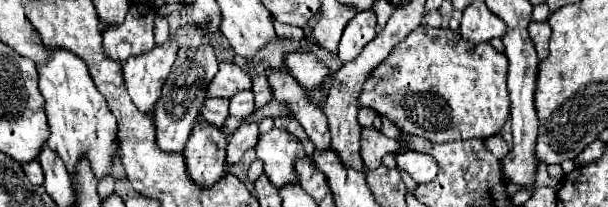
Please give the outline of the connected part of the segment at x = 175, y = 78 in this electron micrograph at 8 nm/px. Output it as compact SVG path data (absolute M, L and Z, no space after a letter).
M207 43L201 45L181 65L173 65L173 69L163 85L161 99L155 105L155 131L157 131L157 145L161 151L183 153L189 133L197 125L197 117L209 121L215 127L217 125L221 127L223 121L229 117L229 101L227 99L209 99L207 97L207 85L215 77L217 69L219 69L219 63L215 59L215 51Z

